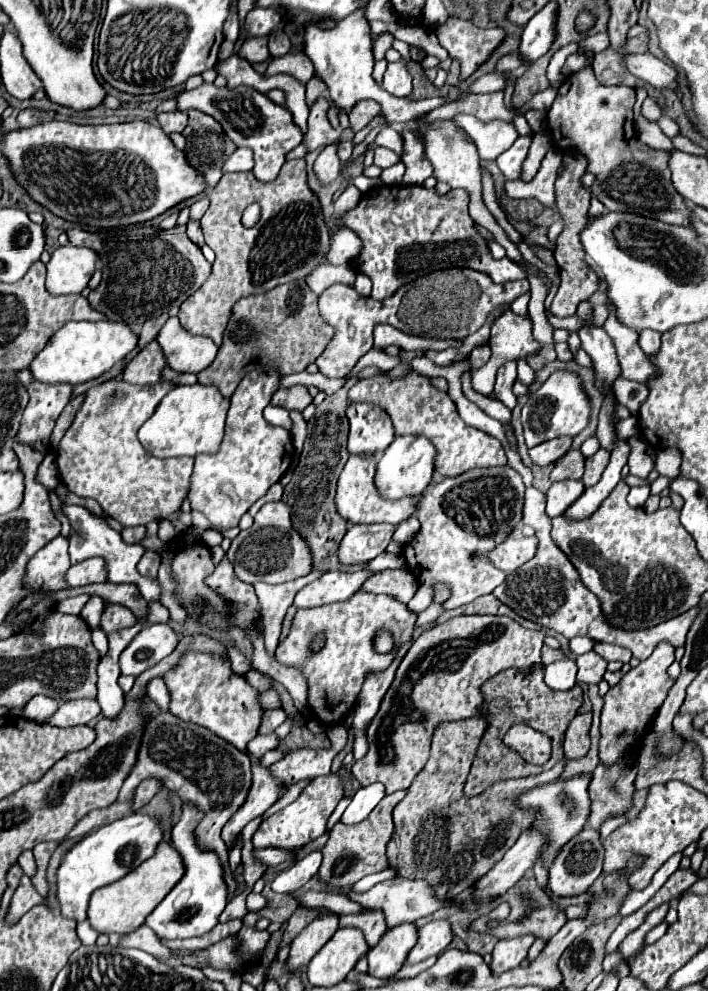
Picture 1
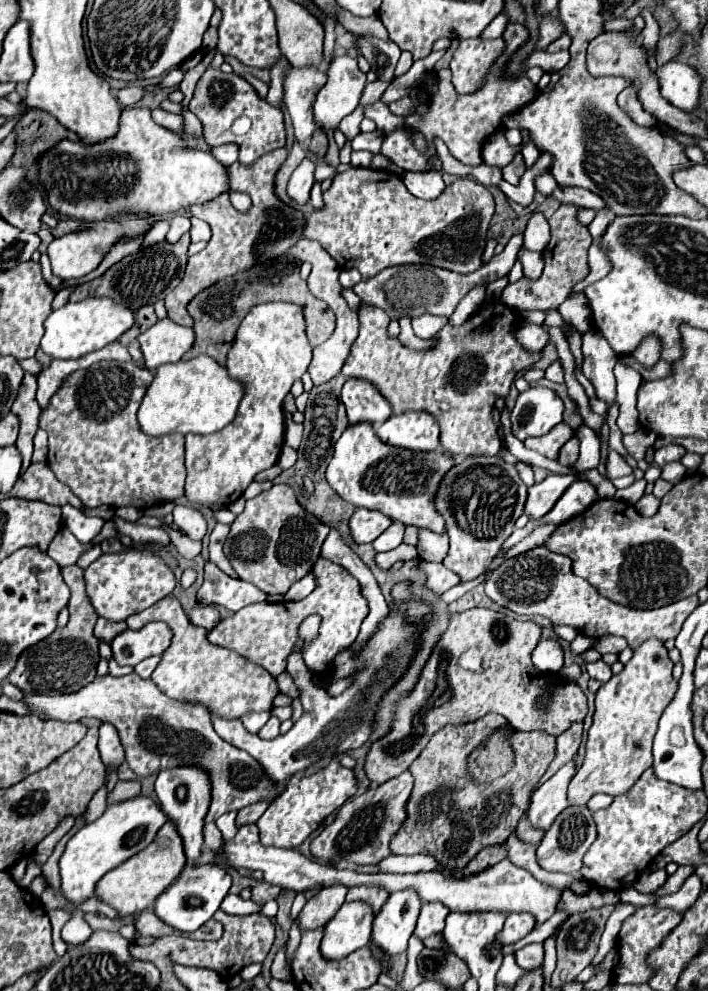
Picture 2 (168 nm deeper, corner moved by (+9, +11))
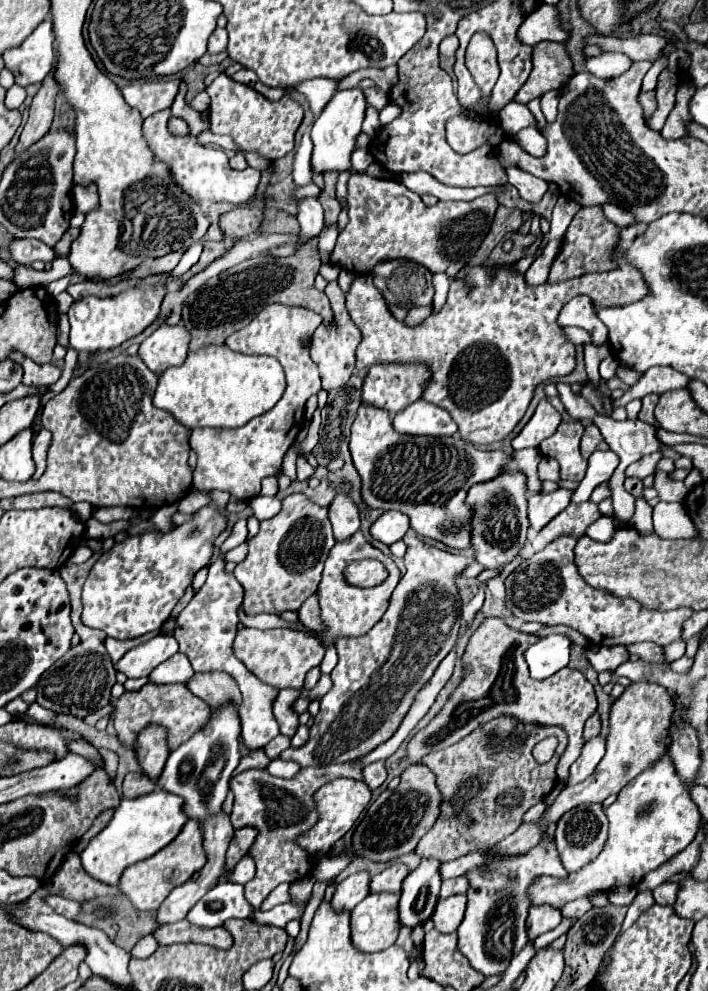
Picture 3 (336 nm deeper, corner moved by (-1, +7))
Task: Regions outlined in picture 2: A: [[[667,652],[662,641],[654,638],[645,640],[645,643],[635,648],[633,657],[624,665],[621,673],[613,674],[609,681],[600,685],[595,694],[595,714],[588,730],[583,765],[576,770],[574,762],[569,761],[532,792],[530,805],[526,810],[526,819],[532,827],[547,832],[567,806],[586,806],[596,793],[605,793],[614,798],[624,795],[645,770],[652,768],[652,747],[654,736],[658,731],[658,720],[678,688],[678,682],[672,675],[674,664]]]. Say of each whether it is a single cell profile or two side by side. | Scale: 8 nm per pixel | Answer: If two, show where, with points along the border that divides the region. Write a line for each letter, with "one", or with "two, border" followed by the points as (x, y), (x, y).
A: two, border (576, 770), (567, 786), (566, 797), (570, 805)

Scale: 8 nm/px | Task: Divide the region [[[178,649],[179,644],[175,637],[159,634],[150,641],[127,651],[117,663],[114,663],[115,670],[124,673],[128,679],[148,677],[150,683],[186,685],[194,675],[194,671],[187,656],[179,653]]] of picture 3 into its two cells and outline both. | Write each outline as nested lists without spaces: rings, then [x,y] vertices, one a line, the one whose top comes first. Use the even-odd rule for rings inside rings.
[[[159,634],[127,651],[117,663],[114,663],[115,670],[124,673],[128,679],[149,678],[149,674],[169,657],[178,653],[178,649],[179,644],[175,637]]]
[[[175,653],[149,674],[149,682],[156,684],[187,684],[194,675],[191,662],[183,653]]]

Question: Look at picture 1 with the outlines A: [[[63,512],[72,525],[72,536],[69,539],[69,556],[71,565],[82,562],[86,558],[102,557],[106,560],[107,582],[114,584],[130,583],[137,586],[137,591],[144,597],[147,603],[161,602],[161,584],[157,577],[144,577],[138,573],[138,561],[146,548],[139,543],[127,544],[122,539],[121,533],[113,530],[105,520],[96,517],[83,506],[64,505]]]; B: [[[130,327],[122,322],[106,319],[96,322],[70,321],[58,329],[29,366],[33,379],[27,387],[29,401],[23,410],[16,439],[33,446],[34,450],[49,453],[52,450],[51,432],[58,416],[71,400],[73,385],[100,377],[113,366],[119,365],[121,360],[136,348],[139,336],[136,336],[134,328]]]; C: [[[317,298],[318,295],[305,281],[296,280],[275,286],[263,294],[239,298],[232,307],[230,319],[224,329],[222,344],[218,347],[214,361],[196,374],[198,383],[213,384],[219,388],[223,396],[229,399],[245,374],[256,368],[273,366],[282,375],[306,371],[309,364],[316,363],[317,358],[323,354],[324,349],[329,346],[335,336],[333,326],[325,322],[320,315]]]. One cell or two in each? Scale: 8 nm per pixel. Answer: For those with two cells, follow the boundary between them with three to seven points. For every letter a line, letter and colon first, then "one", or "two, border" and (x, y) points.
A: one
B: two, border (33, 379), (48, 382), (64, 381), (72, 385)
C: one

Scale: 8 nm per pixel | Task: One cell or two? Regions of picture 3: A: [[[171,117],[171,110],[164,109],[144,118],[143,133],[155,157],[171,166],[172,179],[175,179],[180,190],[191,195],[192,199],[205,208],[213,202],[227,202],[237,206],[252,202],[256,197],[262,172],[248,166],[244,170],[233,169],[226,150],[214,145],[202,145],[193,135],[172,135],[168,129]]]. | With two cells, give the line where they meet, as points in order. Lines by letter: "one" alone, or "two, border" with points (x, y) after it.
A: one

